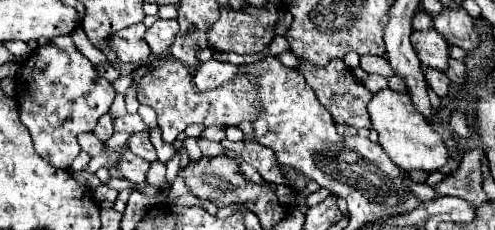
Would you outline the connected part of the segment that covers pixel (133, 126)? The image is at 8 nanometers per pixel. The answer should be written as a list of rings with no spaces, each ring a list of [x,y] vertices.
[[[125,115],[113,121],[113,131],[115,133],[139,133],[139,131],[147,131],[147,125],[143,123],[143,119],[139,115]]]

